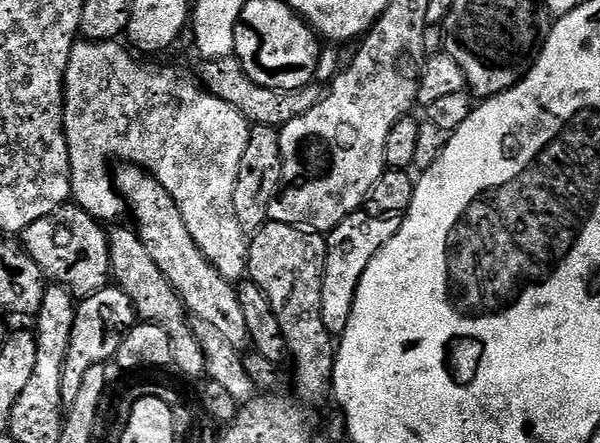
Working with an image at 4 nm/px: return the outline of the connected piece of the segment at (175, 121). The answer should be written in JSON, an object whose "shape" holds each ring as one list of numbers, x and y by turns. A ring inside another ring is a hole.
{"shape":[[87,40,75,43,74,49,70,52,70,61,66,67,66,75,64,77,64,95,62,97,62,129,66,135,68,146,68,158,70,159,70,195,73,203,81,207,90,216,99,222,107,222,106,220,114,220,110,222,118,222,124,216,124,201,118,194,118,189,114,186,112,179,112,167,110,168,110,160,118,160,117,162,125,162,127,164,137,164,138,167,145,169,151,176,156,177,168,194,177,204,177,208,184,218,184,226,188,228,189,236,198,246,199,250,204,254,211,266,220,273,225,280,238,282,247,275,247,254,249,252,248,236,243,232,240,224,236,219,236,210,232,206,232,194,236,186,236,178,240,170,240,158,244,158,244,146,248,146,248,138,250,137,250,129,252,127,249,120,244,118,244,114,240,114,240,110,236,110,236,106,228,106,228,102,224,102,220,98,216,98,202,87,197,79,194,80,190,76,185,76,182,72,177,72,174,68,153,68,150,64,141,64,138,60,130,57,131,49,129,47,121,48,121,43,113,40]]}

